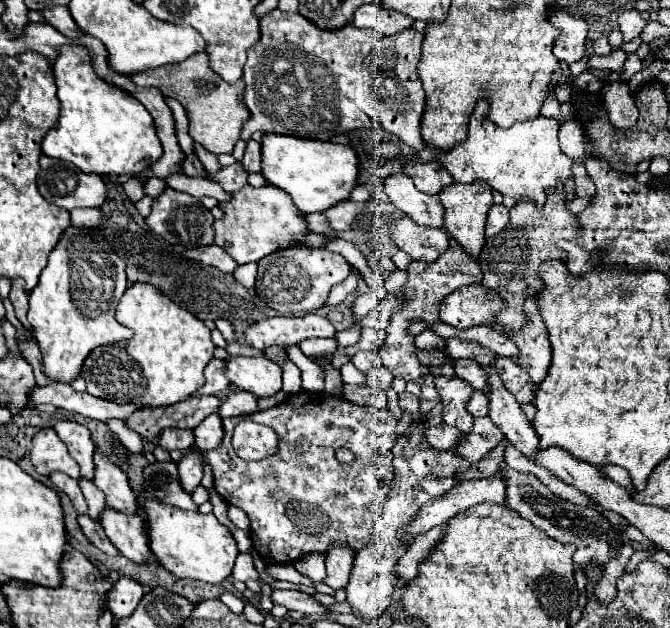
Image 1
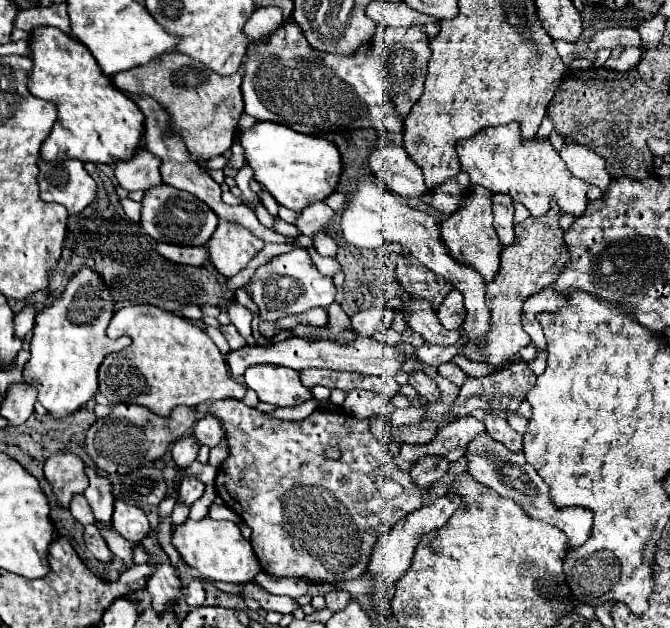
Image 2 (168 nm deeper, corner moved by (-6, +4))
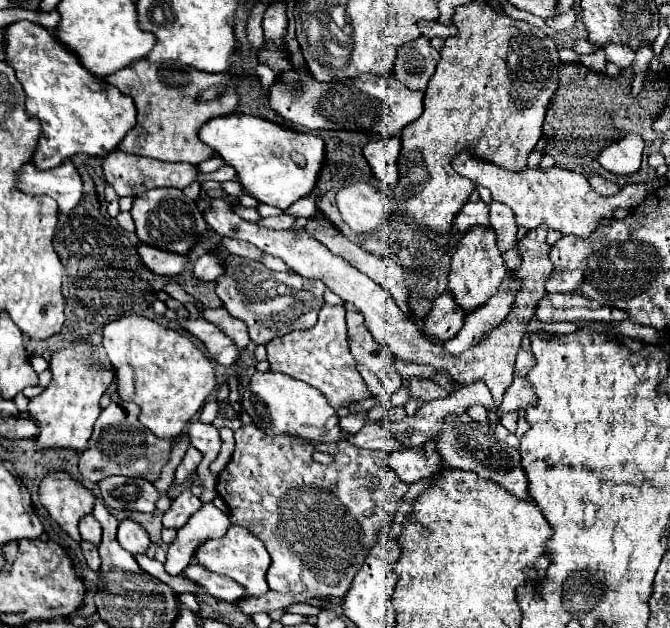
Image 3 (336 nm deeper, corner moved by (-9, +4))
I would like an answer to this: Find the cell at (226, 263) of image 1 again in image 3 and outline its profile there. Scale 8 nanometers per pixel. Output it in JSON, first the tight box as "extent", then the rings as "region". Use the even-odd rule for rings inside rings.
{"extent":[139,244,189,274],"region":[[[139,244],[139,256],[143,264],[157,274],[181,274],[189,264],[189,258],[183,254],[171,254],[169,250],[159,250],[147,244]]]}

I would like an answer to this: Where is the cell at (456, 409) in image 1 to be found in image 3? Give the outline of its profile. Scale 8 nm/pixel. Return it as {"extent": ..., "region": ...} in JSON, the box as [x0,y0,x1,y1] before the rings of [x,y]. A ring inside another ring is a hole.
{"extent":[405,378,449,416],"region":[[[411,378],[411,398],[409,402],[405,404],[405,410],[409,416],[413,416],[421,404],[425,402],[431,402],[431,400],[439,400],[439,398],[445,398],[449,392],[439,386],[437,382],[425,378],[425,380],[419,380],[419,378]]]}

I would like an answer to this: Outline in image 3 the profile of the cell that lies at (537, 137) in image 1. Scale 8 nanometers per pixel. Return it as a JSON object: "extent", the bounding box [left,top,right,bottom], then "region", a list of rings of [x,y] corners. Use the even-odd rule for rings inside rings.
{"extent":[453,150,651,238],"region":[[[461,150],[459,156],[453,158],[453,170],[465,178],[471,178],[471,182],[477,186],[487,186],[493,200],[511,206],[519,226],[533,230],[533,224],[547,224],[547,228],[551,230],[559,230],[561,234],[577,234],[581,238],[587,238],[597,228],[599,218],[611,218],[615,208],[635,210],[651,192],[649,184],[627,184],[617,194],[603,198],[589,186],[583,174],[559,166],[553,166],[549,170],[527,166],[521,172],[511,172],[475,158],[475,154],[471,154],[469,150]]]}

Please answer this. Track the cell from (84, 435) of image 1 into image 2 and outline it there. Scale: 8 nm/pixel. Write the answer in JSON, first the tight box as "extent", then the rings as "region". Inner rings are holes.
{"extent":[84,468,114,528],"region":[[[86,468],[86,474],[90,478],[90,486],[84,492],[96,522],[100,522],[102,526],[110,528],[112,526],[112,512],[114,512],[114,498],[110,494],[110,482],[108,478],[102,478],[96,474],[94,468]]]}

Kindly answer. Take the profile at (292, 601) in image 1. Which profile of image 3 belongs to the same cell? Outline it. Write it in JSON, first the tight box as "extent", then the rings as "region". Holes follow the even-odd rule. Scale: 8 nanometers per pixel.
{"extent":[183,564,245,602],"region":[[[191,564],[183,570],[183,574],[197,582],[201,588],[205,588],[205,592],[209,592],[215,598],[221,598],[225,602],[239,602],[245,596],[245,588],[231,582],[231,578],[223,578],[217,574],[211,574],[209,570],[205,570],[199,564]]]}

